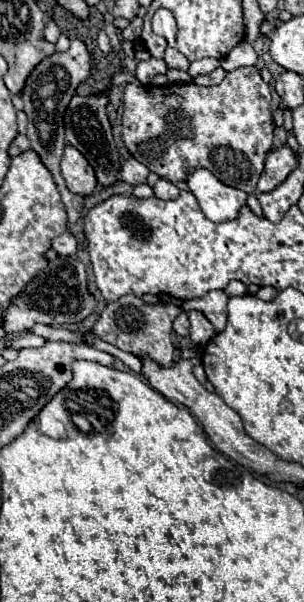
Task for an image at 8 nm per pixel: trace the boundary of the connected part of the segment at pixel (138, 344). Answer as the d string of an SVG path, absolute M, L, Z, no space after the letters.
M124 295L114 303L108 303L98 319L98 323L92 329L92 335L120 347L122 351L128 351L138 357L152 357L160 365L172 365L174 361L174 345L172 345L172 321L178 317L180 307L172 303L162 305L148 305L146 301Z

